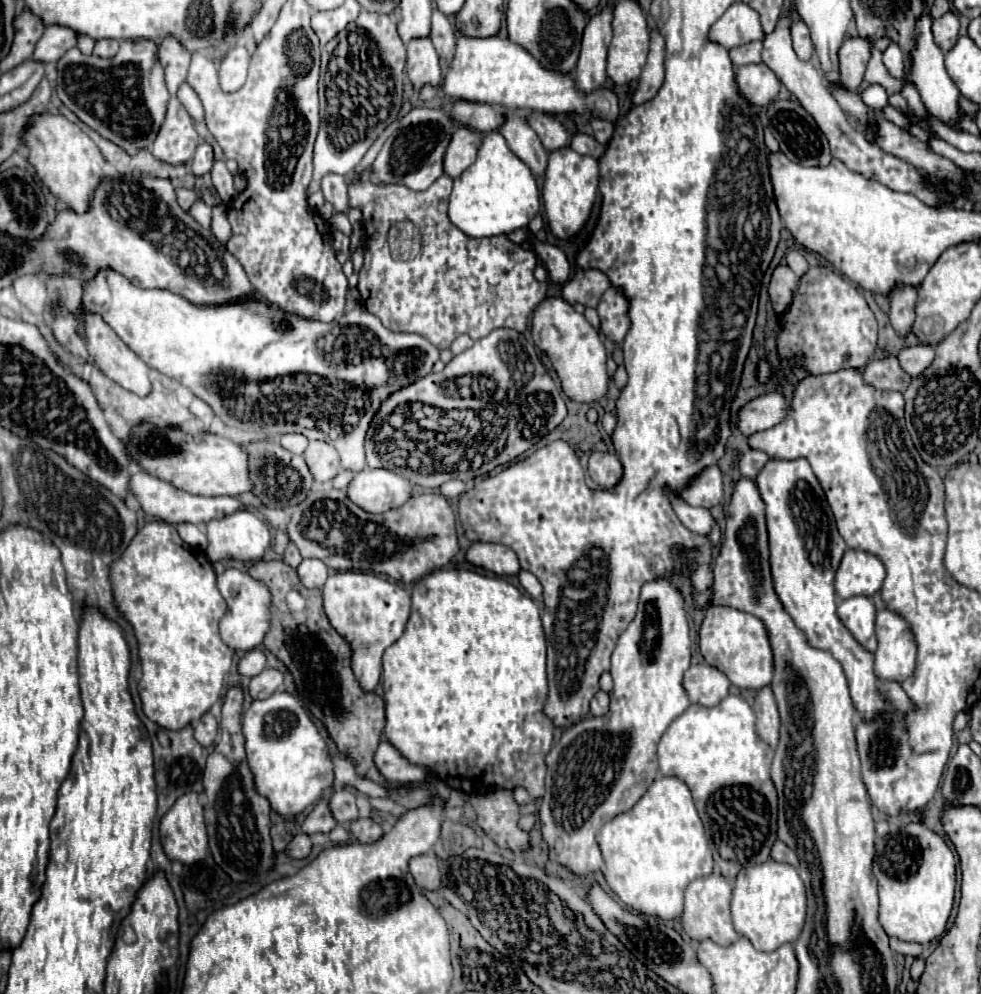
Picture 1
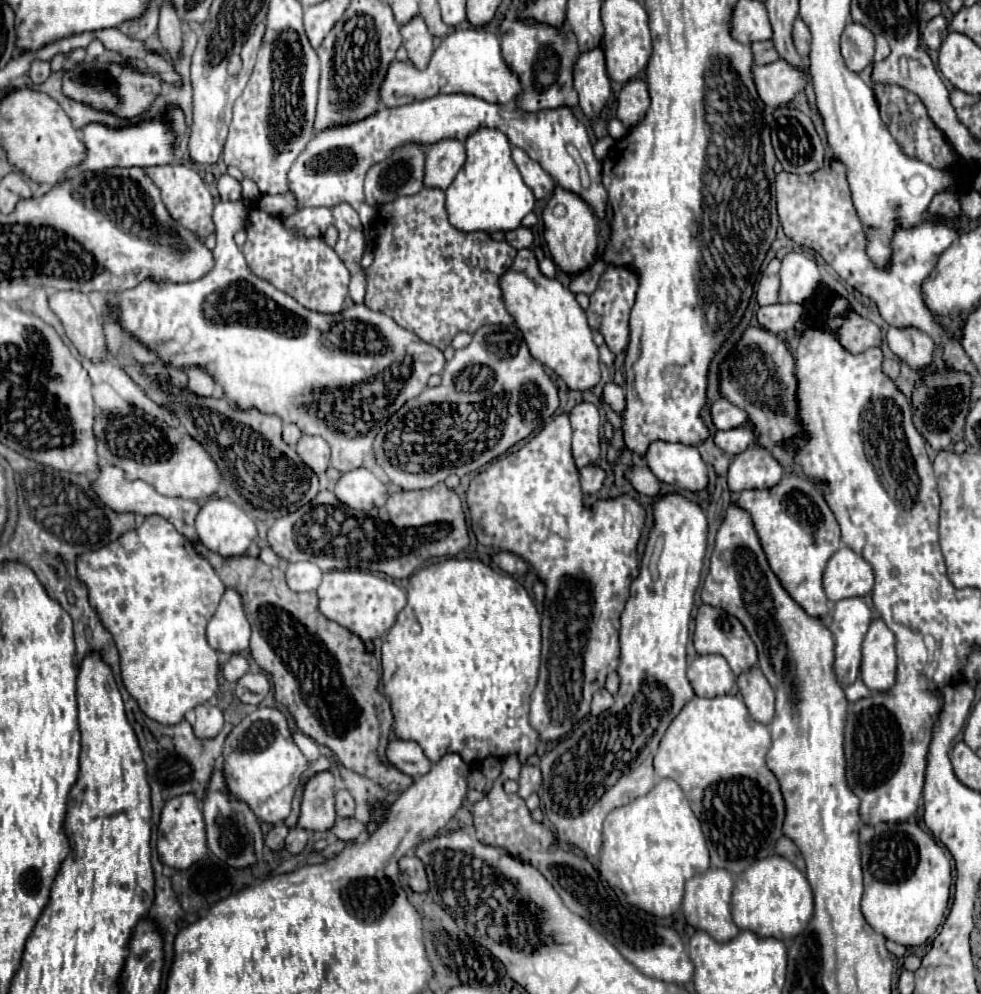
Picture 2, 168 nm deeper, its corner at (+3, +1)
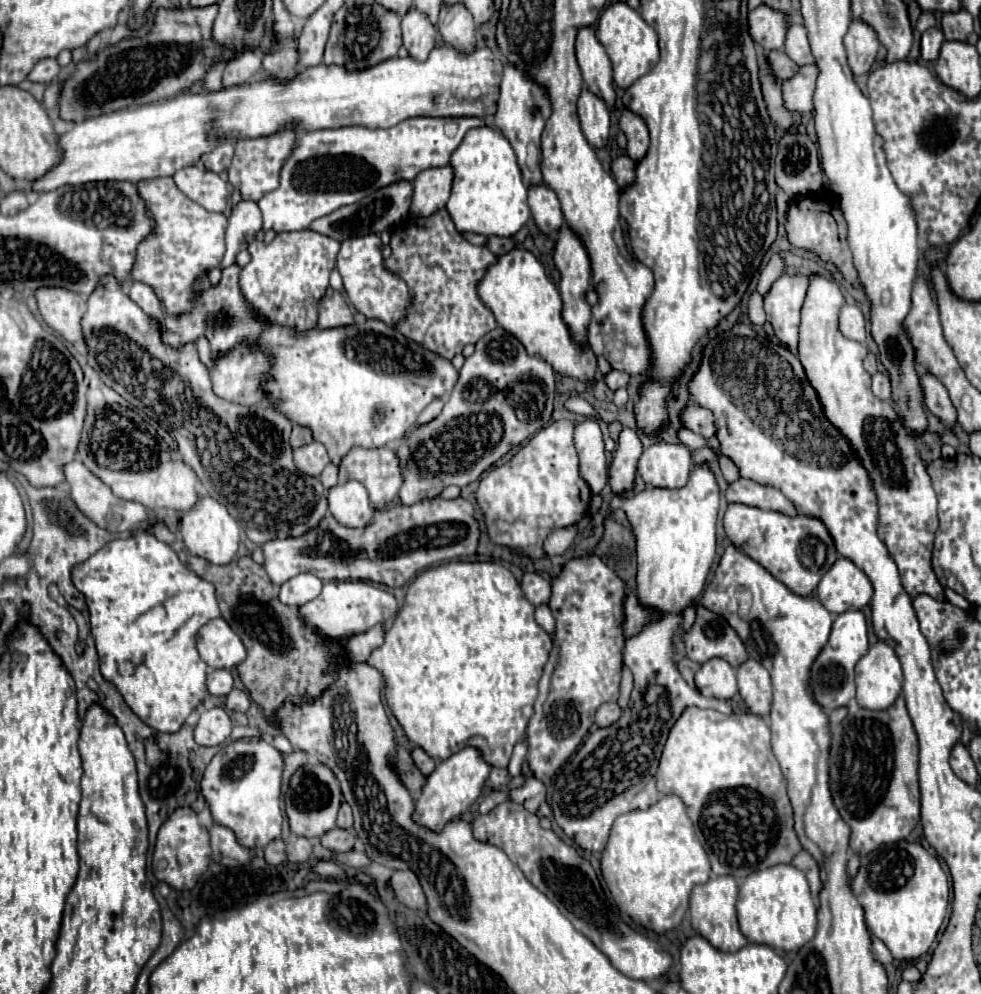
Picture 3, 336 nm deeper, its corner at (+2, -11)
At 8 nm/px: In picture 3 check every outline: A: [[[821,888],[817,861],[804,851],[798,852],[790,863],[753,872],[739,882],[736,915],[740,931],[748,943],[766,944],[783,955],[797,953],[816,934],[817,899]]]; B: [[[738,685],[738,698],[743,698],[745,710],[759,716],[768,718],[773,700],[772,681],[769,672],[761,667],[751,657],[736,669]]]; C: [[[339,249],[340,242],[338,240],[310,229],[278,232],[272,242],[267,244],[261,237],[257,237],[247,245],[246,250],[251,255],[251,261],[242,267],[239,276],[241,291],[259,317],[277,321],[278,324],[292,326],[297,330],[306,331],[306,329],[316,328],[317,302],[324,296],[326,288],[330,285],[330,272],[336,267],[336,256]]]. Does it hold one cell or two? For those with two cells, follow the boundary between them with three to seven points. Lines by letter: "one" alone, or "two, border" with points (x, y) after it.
A: two, border (789, 863), (804, 874), (810, 893), (816, 900)
B: one
C: one

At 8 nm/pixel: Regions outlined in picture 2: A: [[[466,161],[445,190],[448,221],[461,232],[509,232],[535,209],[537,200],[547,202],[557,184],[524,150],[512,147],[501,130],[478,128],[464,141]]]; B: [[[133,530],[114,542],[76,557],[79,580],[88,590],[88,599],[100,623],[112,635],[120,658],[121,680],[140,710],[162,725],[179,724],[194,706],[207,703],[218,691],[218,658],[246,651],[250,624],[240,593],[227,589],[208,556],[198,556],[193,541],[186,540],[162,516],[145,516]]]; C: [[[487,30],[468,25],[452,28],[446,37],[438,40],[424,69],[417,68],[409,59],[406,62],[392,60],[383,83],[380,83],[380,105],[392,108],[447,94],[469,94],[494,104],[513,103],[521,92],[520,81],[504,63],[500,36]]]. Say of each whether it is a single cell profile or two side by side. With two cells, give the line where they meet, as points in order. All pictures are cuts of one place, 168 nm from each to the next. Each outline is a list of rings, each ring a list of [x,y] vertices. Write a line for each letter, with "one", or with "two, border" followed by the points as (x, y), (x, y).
A: two, border (513, 147), (510, 151), (511, 158), (523, 181), (532, 190), (533, 195), (537, 199)
B: two, border (227, 589), (222, 594), (217, 607), (207, 621), (204, 632), (207, 643), (221, 654)
C: one

